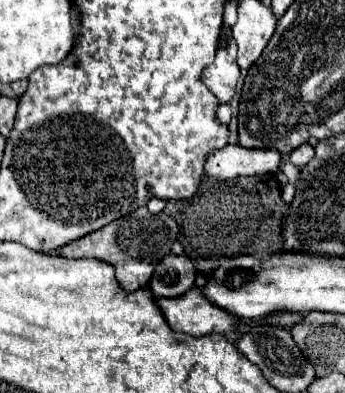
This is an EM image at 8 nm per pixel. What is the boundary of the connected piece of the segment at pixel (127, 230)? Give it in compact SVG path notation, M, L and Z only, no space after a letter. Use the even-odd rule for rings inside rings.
M143 206L133 214L127 214L103 226L101 230L75 240L75 244L67 244L67 248L61 248L59 254L67 258L97 258L113 264L119 286L127 292L133 292L151 280L151 274L159 264L159 260L171 254L171 246L173 242L177 242L177 236L179 236L179 226L171 216L167 216L165 212L151 214Z

